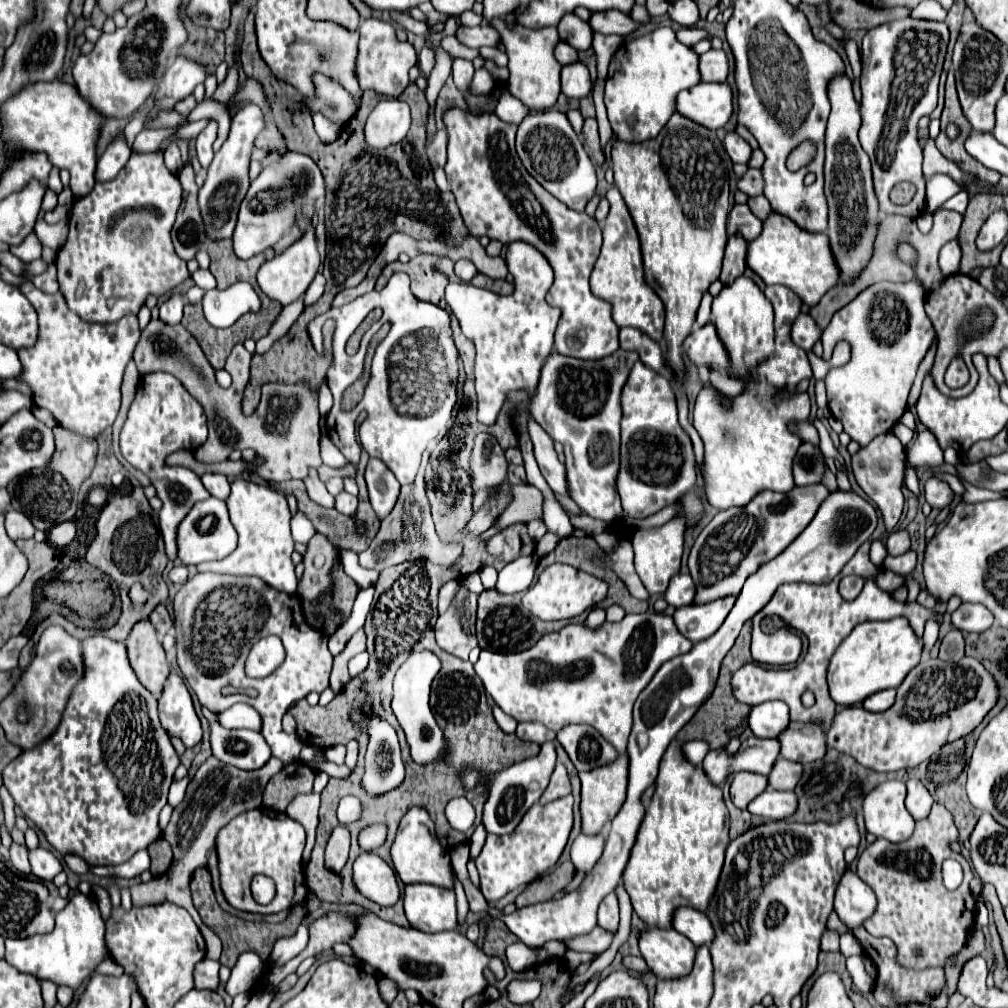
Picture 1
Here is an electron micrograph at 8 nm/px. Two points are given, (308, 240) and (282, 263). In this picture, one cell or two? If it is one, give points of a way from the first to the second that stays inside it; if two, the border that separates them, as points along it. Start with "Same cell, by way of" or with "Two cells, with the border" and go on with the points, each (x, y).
Same cell, by way of (295, 251)

